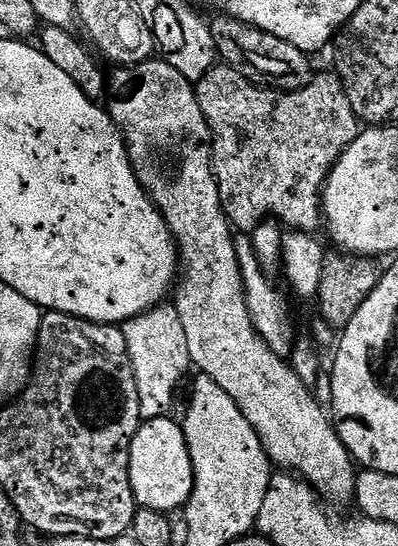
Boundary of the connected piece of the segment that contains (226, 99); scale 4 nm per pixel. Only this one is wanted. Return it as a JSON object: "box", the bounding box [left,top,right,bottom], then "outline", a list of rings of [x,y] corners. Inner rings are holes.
{"box":[194,65,361,233],"outline":[[[216,65],[194,88],[201,113],[205,113],[211,130],[211,168],[232,228],[239,233],[251,233],[260,223],[272,219],[293,231],[318,232],[318,227],[325,223],[323,193],[327,178],[361,130],[361,120],[353,113],[338,74],[315,73],[309,85],[301,89],[277,91],[250,83],[232,67]]]}

